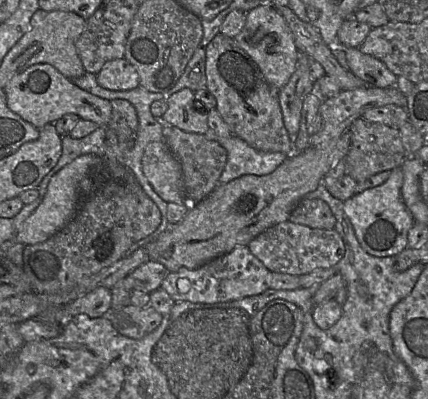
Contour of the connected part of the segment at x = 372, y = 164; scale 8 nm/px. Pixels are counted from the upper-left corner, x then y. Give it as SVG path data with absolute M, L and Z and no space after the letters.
M360 117L353 121L349 131L351 143L345 157L345 172L357 183L363 182L377 173L402 167L406 160L406 152L399 130Z

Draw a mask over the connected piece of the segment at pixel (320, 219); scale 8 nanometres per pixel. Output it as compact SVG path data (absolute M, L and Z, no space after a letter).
M302 198L292 210L289 220L315 229L334 229L336 220L329 206L321 199Z

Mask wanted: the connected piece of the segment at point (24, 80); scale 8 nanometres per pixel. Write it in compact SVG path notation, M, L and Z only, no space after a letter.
M35 64L23 72L16 74L6 84L4 92L9 109L39 129L45 125L53 124L66 114L76 114L80 119L92 121L99 126L107 126L112 118L112 105L110 100L101 98L80 88L50 64Z

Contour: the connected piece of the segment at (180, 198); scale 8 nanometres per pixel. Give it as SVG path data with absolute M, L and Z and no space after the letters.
M166 141L150 142L142 156L142 171L154 191L167 203L184 203L182 171Z

